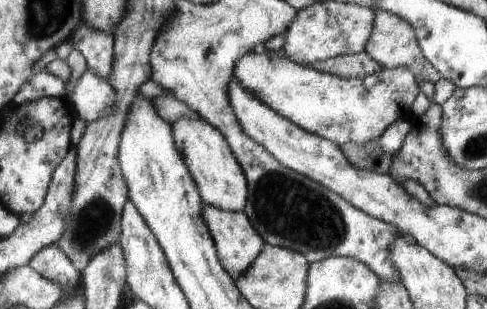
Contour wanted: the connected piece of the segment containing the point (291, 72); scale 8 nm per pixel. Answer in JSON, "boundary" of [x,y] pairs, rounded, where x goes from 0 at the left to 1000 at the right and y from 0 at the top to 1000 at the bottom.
{"boundary":[[[536,159],[499,175],[480,214],[478,249],[522,317],[534,320],[546,343],[587,388],[602,395],[612,414],[678,453],[696,476],[710,463],[749,463],[776,450],[797,408],[819,382],[846,379],[846,330],[854,324],[854,311],[864,294],[850,239],[838,217],[782,220],[766,243],[708,256],[678,236],[663,236],[628,210],[616,210],[587,184],[571,178],[552,184],[546,172],[538,172]]]}

